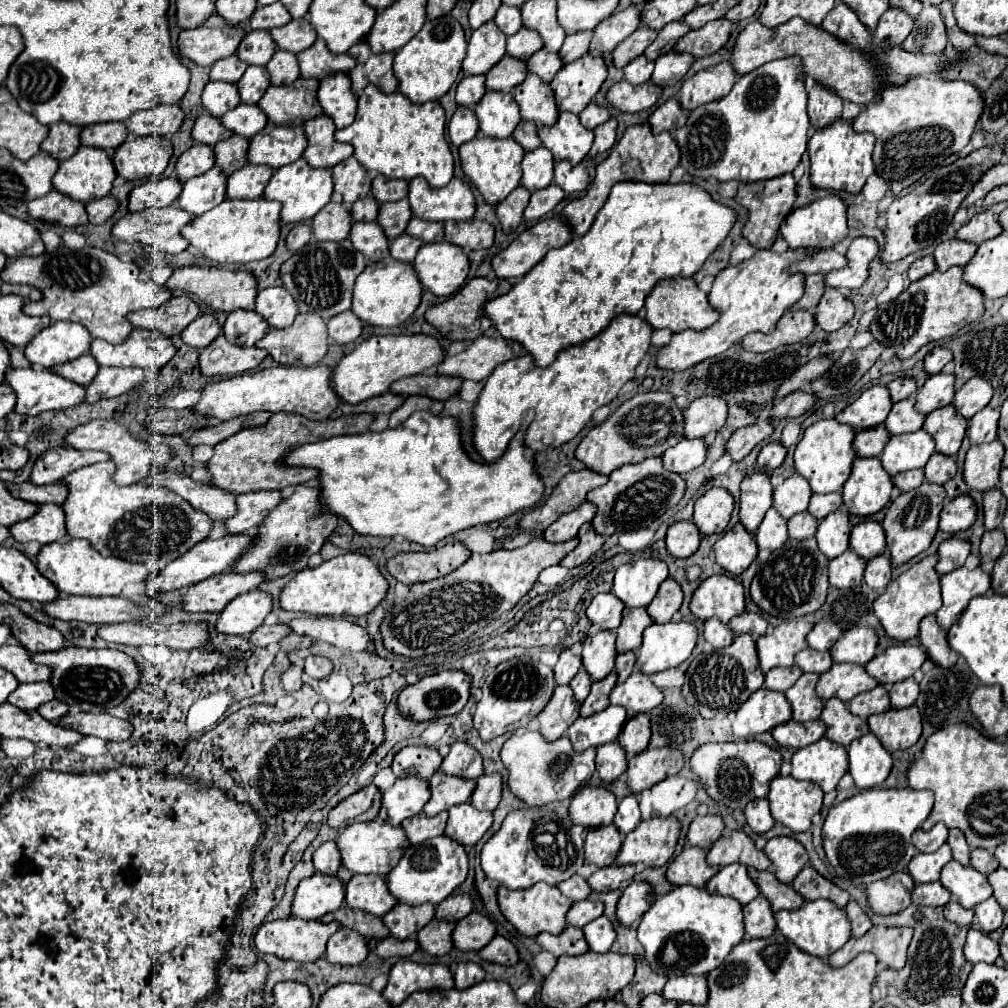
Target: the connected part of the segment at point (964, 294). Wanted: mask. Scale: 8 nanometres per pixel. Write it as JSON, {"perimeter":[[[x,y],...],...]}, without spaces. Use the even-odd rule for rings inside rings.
{"perimeter":[[[954,266],[946,272],[934,270],[932,274],[926,274],[926,278],[912,282],[898,298],[878,304],[876,316],[868,330],[876,342],[884,348],[892,348],[898,358],[910,358],[924,344],[954,336],[960,328],[978,320],[982,314],[984,302],[980,290],[966,286],[962,280],[962,268]]]}

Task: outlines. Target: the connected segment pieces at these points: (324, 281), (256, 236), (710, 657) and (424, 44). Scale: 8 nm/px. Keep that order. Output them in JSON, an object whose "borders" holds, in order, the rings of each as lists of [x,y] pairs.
{"borders":[[[[312,240],[304,246],[304,250],[298,250],[294,256],[290,256],[282,268],[280,278],[284,288],[294,296],[298,310],[312,312],[322,316],[324,320],[350,310],[352,306],[352,288],[358,274],[366,268],[366,258],[352,246],[352,242],[318,242]]],[[[226,198],[222,204],[202,216],[196,216],[188,226],[184,226],[182,236],[206,258],[220,264],[246,264],[254,260],[264,260],[276,250],[280,238],[280,202],[270,202],[266,198]]],[[[740,634],[734,644],[714,650],[710,654],[700,654],[692,660],[686,672],[682,694],[686,702],[696,708],[704,718],[724,718],[736,712],[750,694],[754,694],[764,684],[764,674],[758,668],[756,658],[756,638],[750,634]]],[[[452,16],[426,20],[422,30],[396,52],[394,76],[400,80],[398,90],[416,104],[428,100],[440,100],[456,82],[466,56],[466,36],[460,22]]]]}

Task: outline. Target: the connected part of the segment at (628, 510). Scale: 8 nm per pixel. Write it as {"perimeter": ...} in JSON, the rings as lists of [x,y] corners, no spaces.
{"perimeter":[[[646,458],[640,464],[622,466],[614,470],[608,482],[600,488],[594,488],[586,502],[596,506],[596,516],[592,518],[592,528],[602,536],[612,536],[614,532],[638,530],[650,526],[656,518],[660,518],[668,508],[676,506],[684,496],[684,478],[664,470],[662,458]]]}

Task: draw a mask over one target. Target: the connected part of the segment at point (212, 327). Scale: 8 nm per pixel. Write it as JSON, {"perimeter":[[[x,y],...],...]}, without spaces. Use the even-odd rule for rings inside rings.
{"perimeter":[[[202,314],[192,324],[186,326],[186,330],[182,332],[182,340],[192,348],[202,350],[220,336],[220,330],[222,326],[218,324],[218,318],[214,314]]]}

